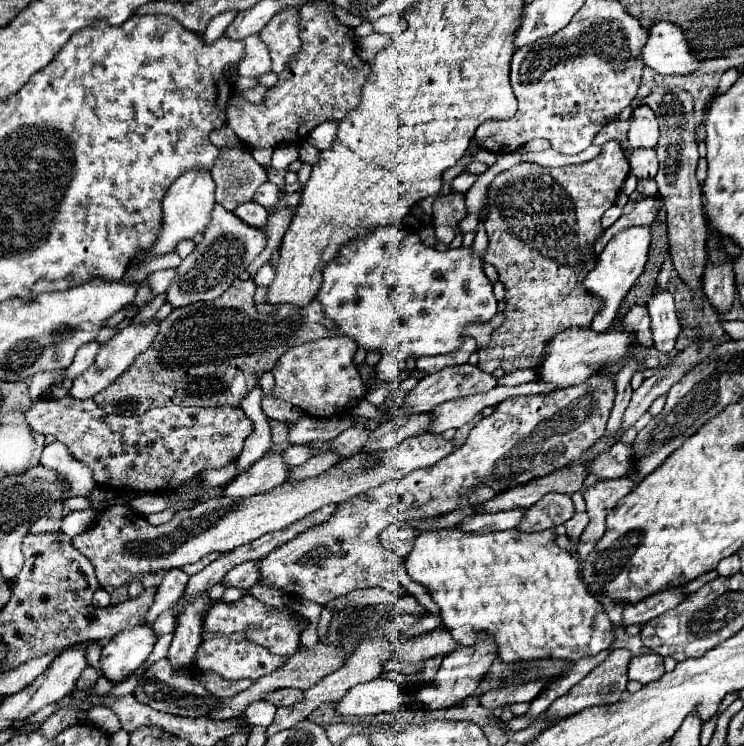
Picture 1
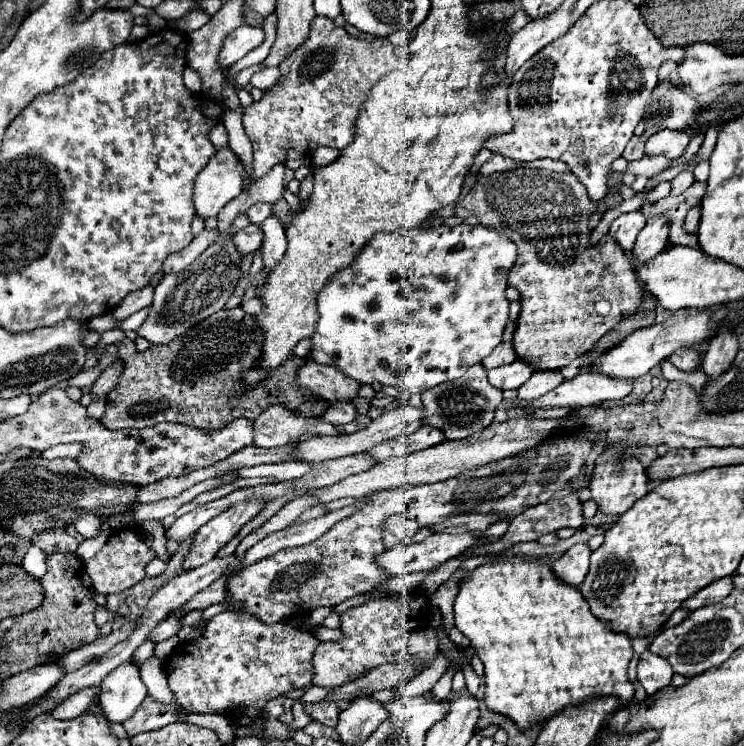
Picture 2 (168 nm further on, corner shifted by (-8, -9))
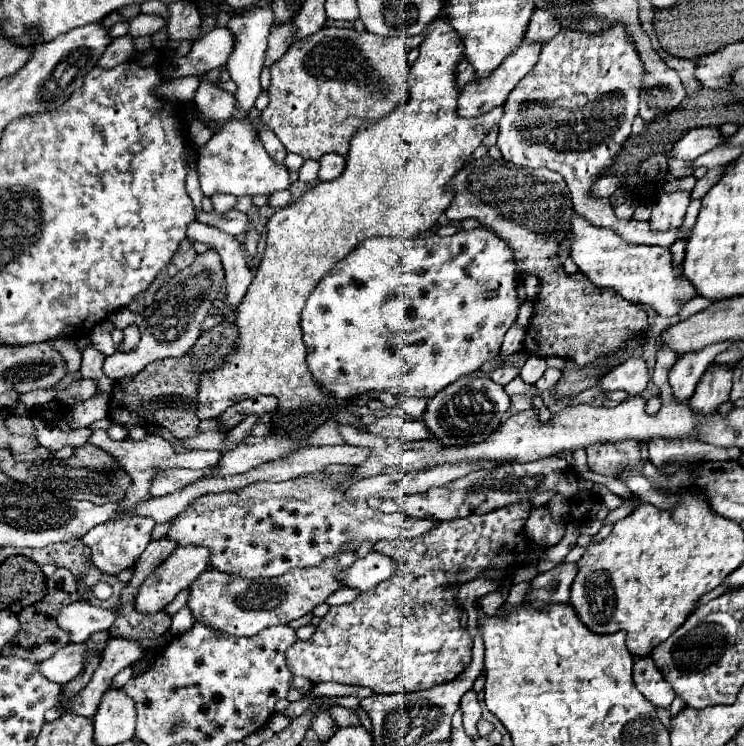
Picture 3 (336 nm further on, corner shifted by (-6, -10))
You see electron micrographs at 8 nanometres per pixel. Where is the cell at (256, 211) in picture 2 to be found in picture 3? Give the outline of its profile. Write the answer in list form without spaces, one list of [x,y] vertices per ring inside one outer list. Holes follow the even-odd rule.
[[[230,210],[222,216],[218,216],[216,212],[208,214],[208,212],[202,212],[198,214],[198,220],[204,222],[204,224],[210,224],[210,226],[216,226],[232,236],[244,236],[248,230],[250,230],[250,218],[246,212],[238,212],[238,210]]]

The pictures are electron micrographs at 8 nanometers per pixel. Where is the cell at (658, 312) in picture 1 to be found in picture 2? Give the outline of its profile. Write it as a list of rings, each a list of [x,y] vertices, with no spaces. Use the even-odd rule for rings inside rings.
[[[688,347],[688,351],[678,351],[672,355],[670,363],[680,371],[696,371],[700,369],[700,349]]]

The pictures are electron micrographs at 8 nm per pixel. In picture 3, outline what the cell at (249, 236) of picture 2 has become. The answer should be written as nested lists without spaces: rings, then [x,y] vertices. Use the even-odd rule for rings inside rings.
[[[194,220],[188,226],[188,238],[196,240],[196,242],[208,242],[212,244],[218,254],[222,256],[222,264],[226,270],[226,294],[228,294],[228,304],[238,306],[252,282],[252,272],[246,264],[244,258],[244,244],[240,244],[234,236],[202,224],[198,220]]]

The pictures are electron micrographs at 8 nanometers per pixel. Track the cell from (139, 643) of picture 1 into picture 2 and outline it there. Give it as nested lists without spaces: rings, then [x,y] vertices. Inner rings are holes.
[[[128,661],[104,677],[100,683],[98,701],[110,723],[124,723],[136,713],[146,693],[148,691],[140,679],[140,669],[136,663]]]

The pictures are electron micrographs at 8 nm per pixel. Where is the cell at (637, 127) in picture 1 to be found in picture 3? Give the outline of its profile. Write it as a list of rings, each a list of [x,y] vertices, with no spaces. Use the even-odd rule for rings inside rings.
[[[694,128],[686,132],[680,140],[670,144],[668,154],[676,160],[696,160],[700,154],[716,148],[720,142],[720,134],[716,128]]]

